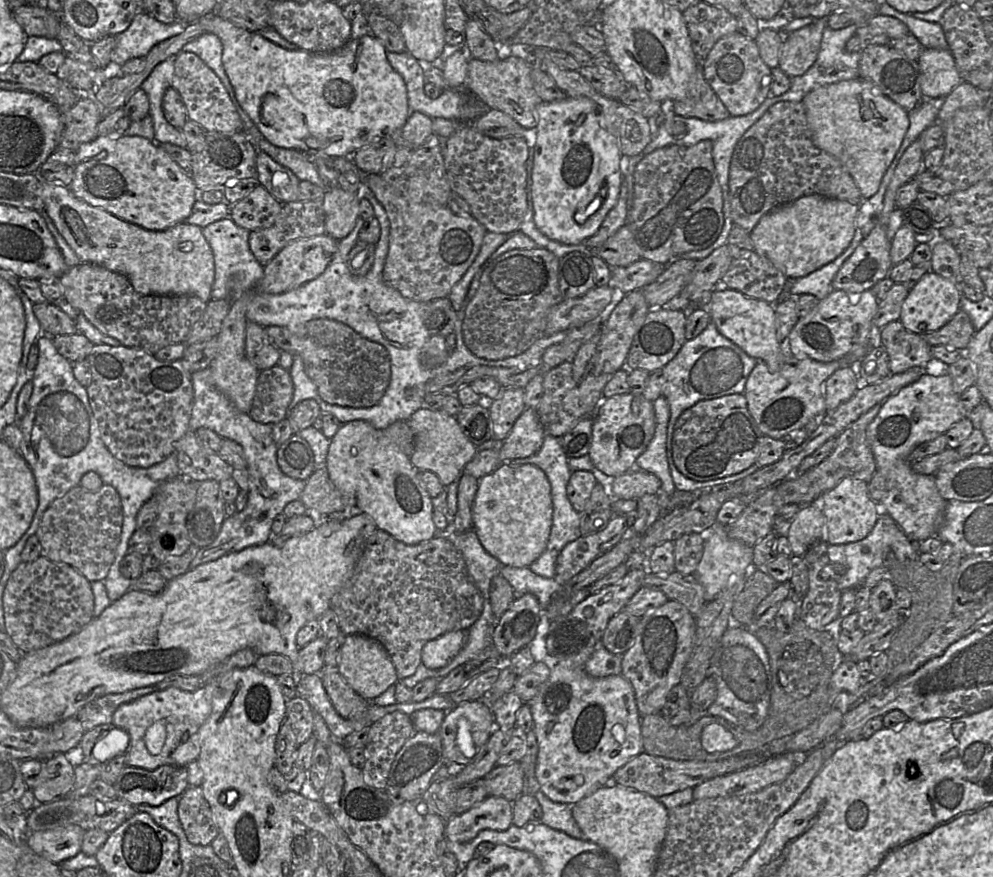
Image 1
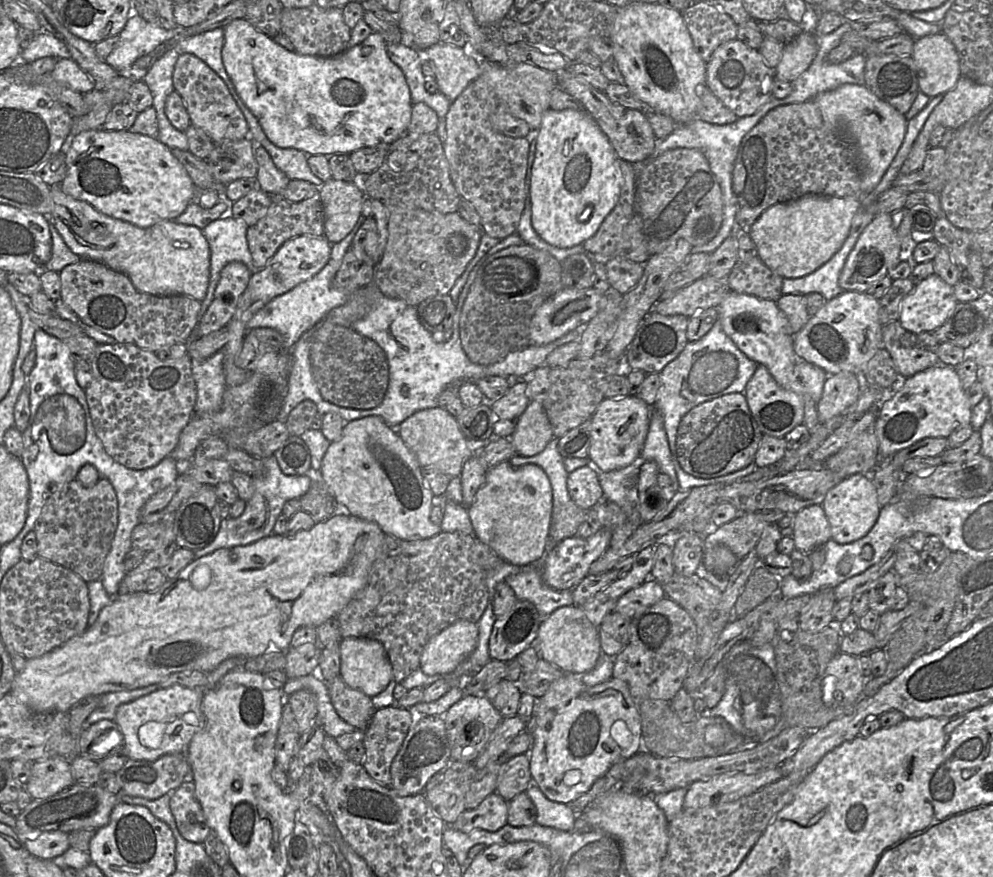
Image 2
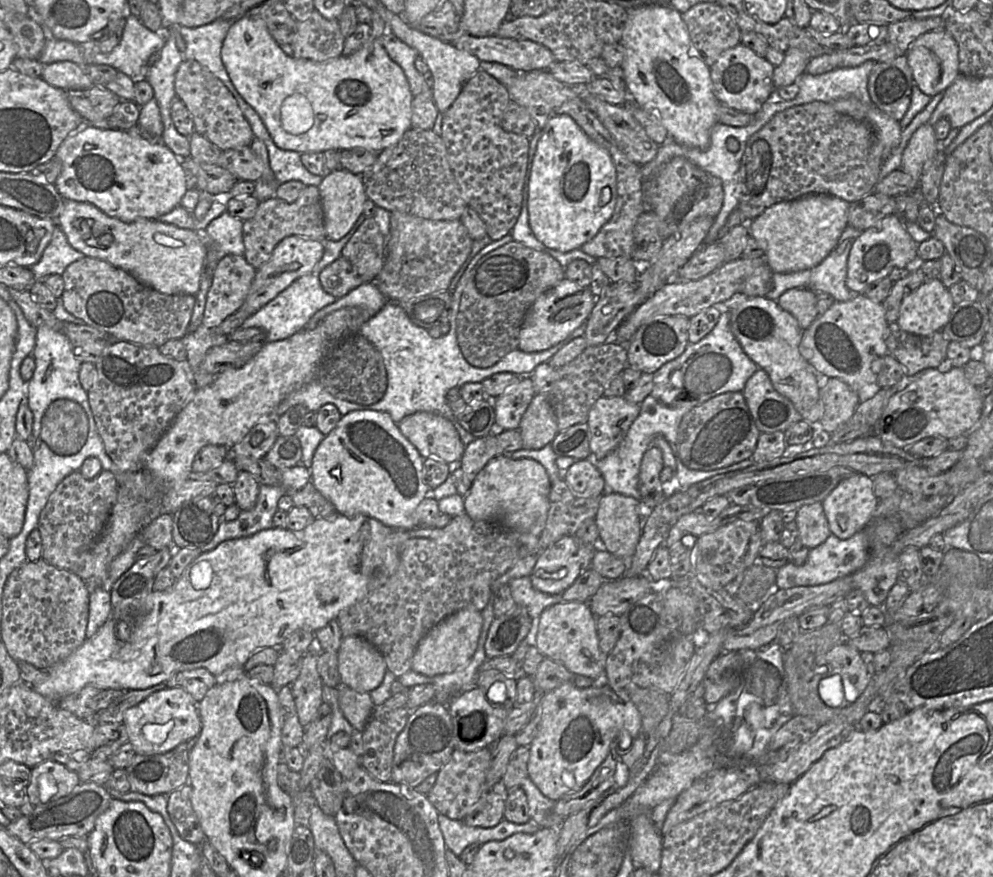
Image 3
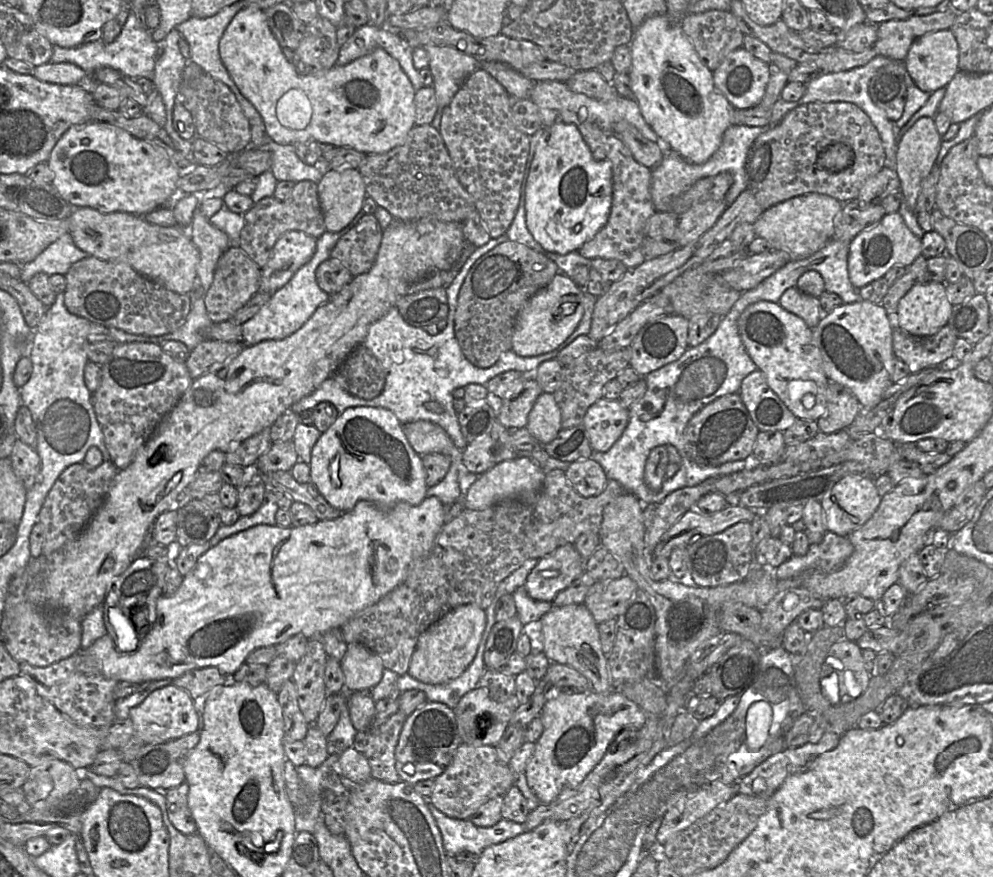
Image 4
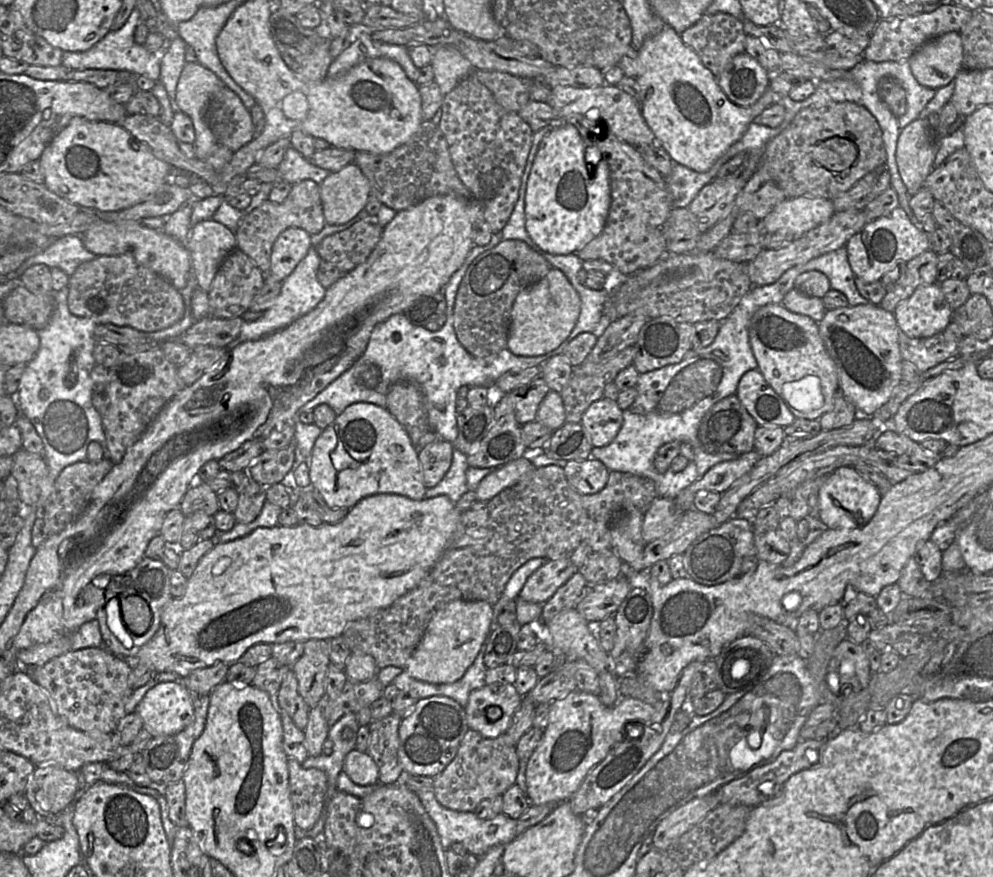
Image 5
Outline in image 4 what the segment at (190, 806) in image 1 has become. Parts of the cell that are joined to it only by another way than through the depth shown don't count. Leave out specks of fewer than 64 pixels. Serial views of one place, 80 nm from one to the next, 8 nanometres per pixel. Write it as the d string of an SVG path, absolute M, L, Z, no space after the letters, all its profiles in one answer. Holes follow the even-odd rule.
M186 782L162 791L166 798L168 818L172 825L185 836L197 833L197 826L188 807L189 786Z

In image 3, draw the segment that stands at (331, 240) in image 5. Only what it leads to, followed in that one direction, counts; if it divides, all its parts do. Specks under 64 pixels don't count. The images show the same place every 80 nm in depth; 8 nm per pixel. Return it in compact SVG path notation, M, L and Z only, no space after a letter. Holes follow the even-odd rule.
M366 218L342 249L340 257L352 264L363 283L374 281L385 261L386 241L375 219Z

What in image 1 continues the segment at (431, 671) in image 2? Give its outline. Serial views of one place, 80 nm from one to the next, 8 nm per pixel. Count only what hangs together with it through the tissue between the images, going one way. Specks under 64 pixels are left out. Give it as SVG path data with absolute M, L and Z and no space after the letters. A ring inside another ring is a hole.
M466 630L449 631L427 641L421 652L421 663L430 669L446 666L463 648L467 639Z

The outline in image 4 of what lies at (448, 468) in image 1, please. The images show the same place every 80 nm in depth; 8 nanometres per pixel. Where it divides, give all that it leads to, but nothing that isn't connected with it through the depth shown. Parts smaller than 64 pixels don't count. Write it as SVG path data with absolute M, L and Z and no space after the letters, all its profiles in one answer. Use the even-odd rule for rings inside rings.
M418 420L403 425L404 433L411 447L420 456L432 453L441 453L451 458L462 456L448 433L439 425L425 420Z

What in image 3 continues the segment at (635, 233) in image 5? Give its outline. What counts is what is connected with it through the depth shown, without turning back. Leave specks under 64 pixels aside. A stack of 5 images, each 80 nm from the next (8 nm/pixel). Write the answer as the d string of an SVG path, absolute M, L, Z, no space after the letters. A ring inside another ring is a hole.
M605 129L607 139L610 142L606 144L612 161L616 169L616 188L617 199L615 209L610 219L601 227L598 233L588 242L583 244L580 249L589 256L599 258L623 257L631 259L631 253L634 242L634 227L638 217L645 212L642 194L642 172L641 166L629 160L625 154L617 147L612 136Z

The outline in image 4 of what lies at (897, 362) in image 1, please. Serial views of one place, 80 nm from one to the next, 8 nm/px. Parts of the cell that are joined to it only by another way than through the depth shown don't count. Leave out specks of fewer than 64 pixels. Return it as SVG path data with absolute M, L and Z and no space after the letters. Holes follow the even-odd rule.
M947 324L930 336L915 336L901 327L892 330L894 355L908 366L911 374L938 367L943 361L953 357L958 337Z

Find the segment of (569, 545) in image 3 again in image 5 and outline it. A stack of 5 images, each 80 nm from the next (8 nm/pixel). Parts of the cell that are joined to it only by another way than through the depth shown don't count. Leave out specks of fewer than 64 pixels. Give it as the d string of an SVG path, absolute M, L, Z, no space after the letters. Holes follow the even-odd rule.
M568 556L548 560L528 577L518 597L528 603L544 604L578 571Z

